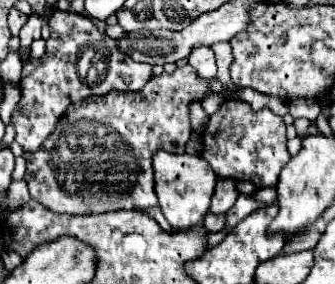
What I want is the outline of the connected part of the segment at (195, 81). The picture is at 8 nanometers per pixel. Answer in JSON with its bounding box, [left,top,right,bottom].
[25,64,227,214]

